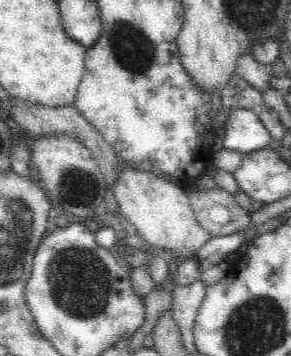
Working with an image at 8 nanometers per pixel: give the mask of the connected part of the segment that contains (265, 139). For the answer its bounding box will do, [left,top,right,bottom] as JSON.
[223,108,271,154]

